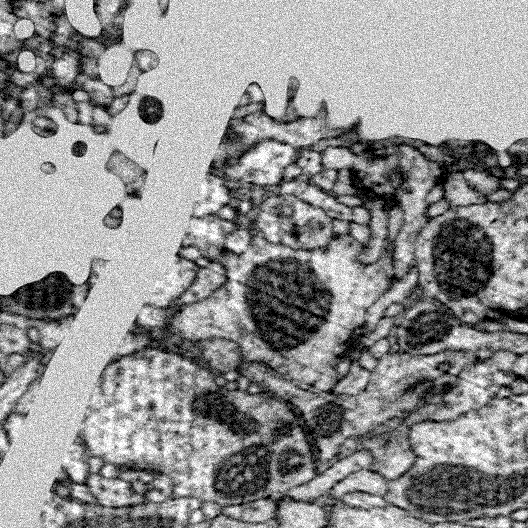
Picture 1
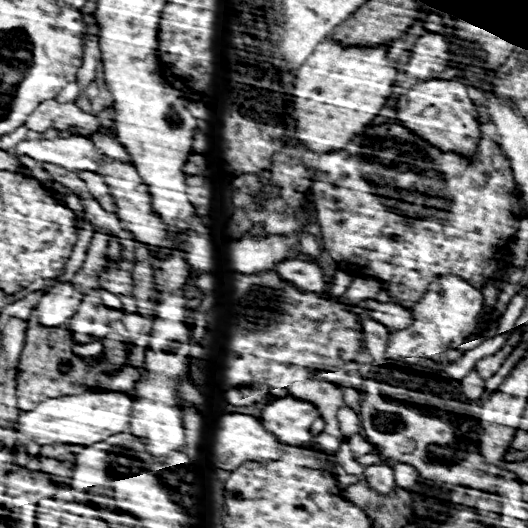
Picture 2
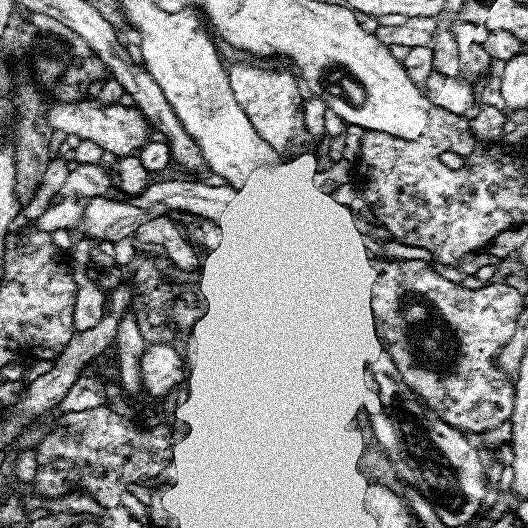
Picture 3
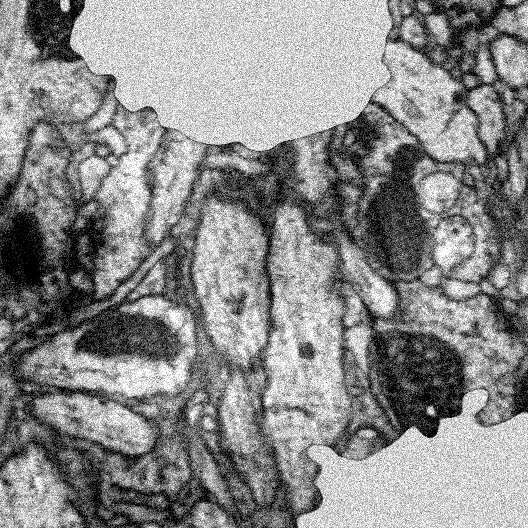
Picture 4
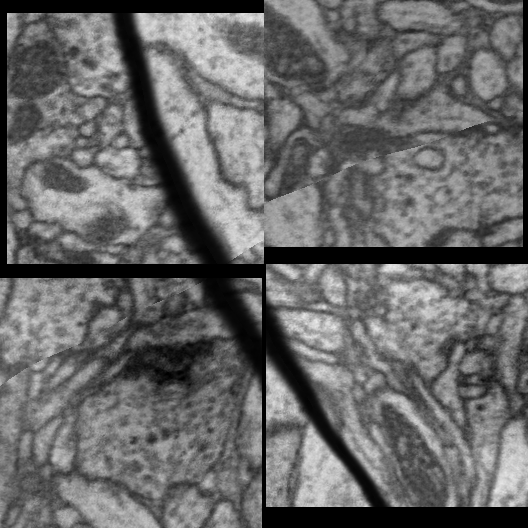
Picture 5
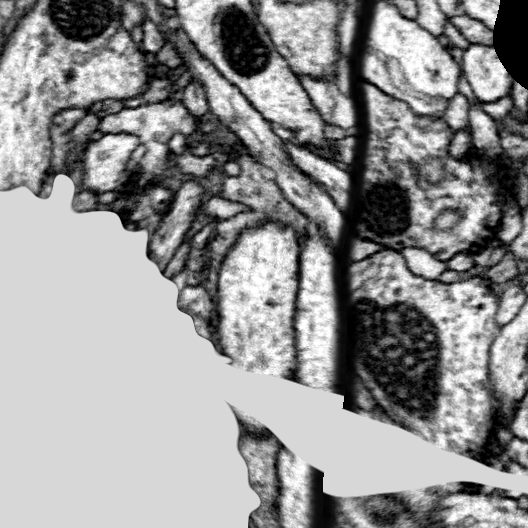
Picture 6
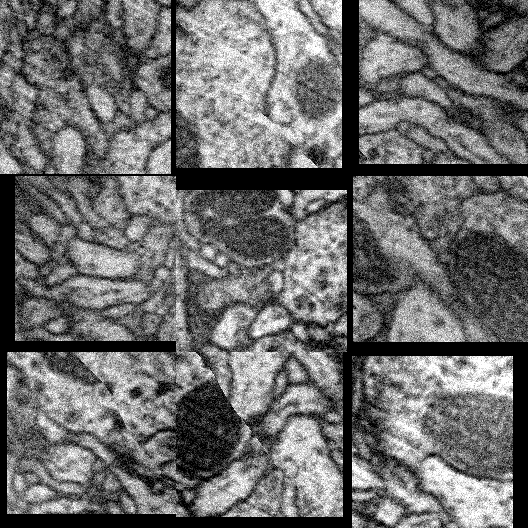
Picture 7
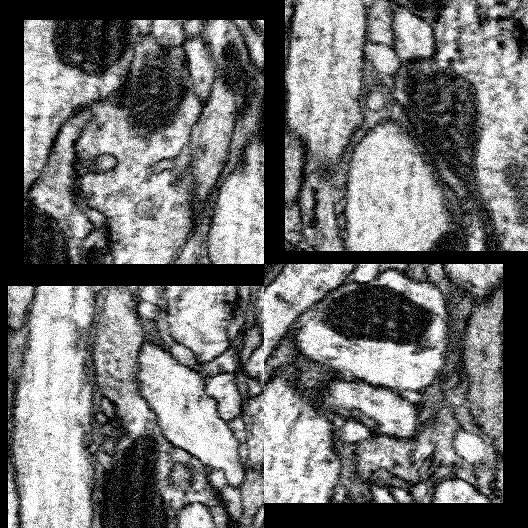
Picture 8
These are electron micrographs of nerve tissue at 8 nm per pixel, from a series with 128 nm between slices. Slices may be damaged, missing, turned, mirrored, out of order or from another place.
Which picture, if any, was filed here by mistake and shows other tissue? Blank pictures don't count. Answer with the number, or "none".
1

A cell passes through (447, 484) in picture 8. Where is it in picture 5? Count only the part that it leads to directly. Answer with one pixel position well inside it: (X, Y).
(225, 527)

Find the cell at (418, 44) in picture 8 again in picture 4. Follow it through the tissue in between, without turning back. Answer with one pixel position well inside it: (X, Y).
(380, 298)

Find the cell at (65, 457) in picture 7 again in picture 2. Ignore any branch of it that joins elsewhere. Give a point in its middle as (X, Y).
(380, 476)

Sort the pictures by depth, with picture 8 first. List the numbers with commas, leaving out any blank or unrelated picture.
8, 4, 6, 3, 5, 2, 7

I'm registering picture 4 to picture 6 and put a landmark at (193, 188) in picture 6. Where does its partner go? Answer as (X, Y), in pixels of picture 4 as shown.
(164, 221)

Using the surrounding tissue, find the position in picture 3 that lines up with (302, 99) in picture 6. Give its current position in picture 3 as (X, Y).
(259, 139)

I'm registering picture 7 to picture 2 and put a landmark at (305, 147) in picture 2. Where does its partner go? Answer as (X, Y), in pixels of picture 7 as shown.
(430, 241)

